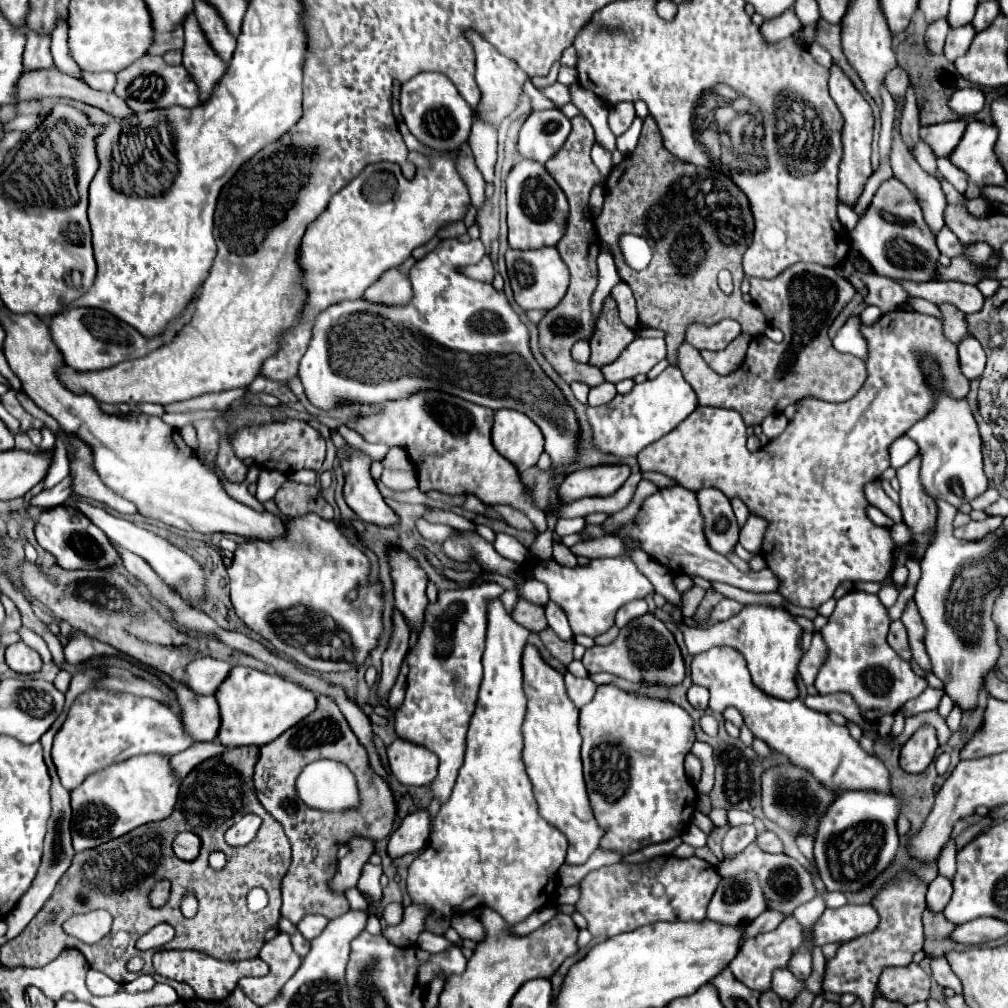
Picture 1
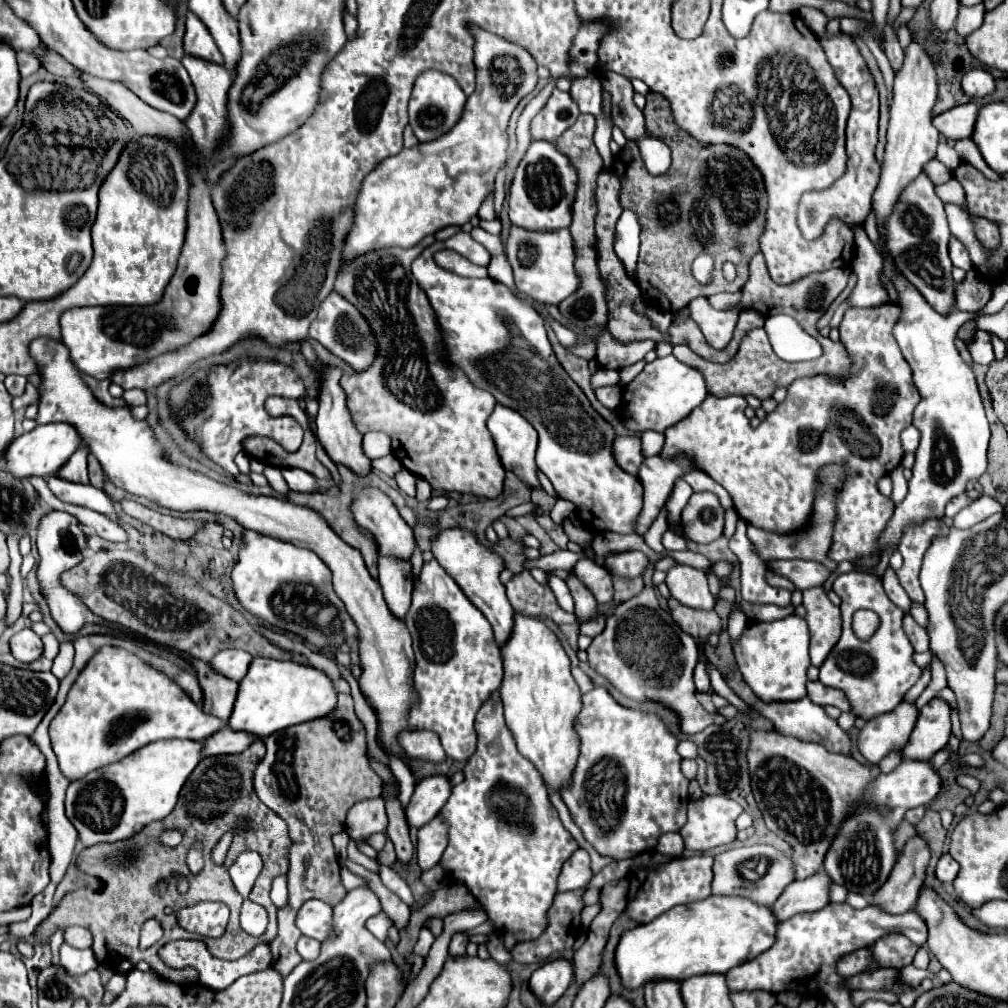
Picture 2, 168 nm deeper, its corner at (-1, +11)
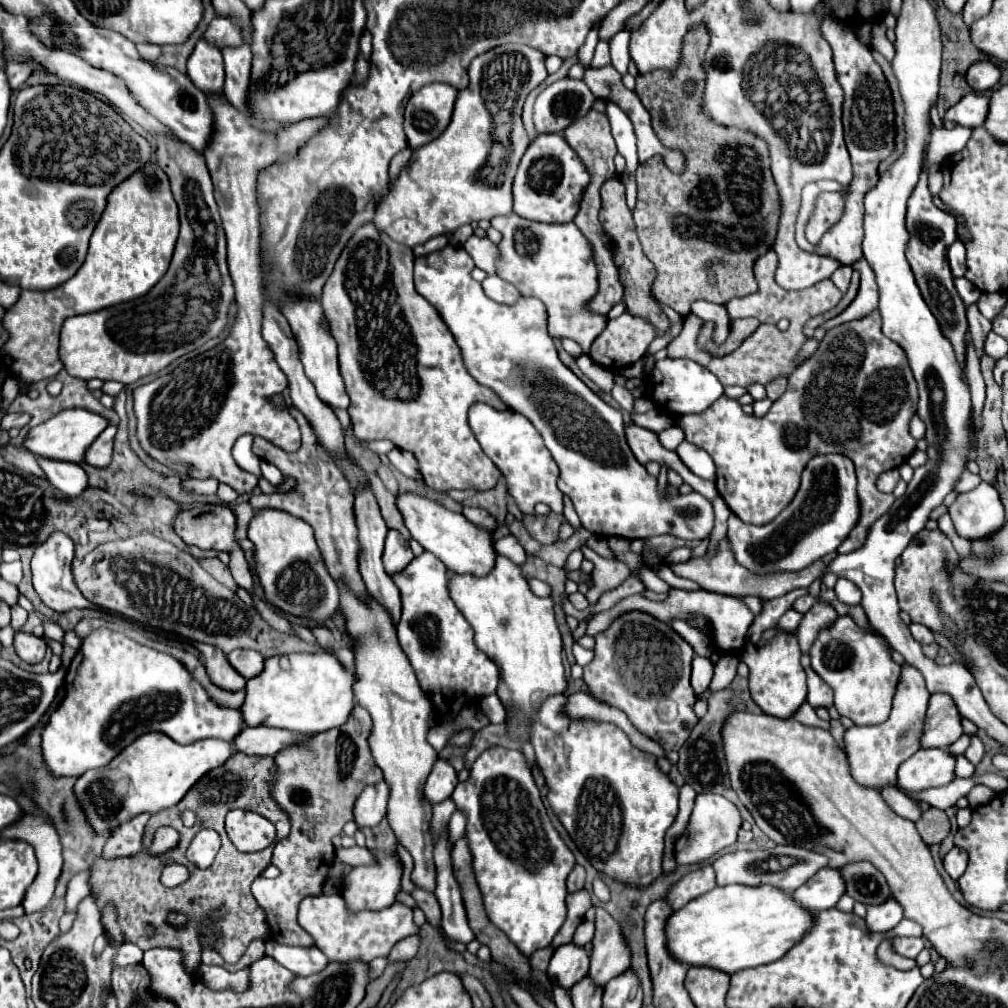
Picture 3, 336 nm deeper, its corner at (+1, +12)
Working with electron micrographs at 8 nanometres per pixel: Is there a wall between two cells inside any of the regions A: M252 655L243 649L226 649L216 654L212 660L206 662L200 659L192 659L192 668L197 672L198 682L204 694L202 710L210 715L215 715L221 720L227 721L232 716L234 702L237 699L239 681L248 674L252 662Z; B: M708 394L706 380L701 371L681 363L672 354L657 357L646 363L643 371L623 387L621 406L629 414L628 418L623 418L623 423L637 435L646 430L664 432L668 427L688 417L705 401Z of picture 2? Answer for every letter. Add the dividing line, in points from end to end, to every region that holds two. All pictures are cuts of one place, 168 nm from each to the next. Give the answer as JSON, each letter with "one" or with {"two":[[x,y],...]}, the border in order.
{"A":{"two":[[209,661],[217,671],[238,682]]},"B":"one"}

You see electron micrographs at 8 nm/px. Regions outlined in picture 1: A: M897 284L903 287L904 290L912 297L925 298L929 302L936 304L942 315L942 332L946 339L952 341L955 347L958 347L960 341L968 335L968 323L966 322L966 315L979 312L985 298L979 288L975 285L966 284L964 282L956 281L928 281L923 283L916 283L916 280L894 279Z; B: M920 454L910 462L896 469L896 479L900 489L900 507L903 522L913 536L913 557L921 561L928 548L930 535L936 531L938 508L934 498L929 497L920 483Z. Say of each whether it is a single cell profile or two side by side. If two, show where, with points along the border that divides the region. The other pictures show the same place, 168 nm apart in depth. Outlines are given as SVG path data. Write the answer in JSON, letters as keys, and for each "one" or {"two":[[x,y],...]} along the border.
{"A":{"two":[[936,304],[939,302],[949,302],[958,307],[965,315]]},"B":"one"}

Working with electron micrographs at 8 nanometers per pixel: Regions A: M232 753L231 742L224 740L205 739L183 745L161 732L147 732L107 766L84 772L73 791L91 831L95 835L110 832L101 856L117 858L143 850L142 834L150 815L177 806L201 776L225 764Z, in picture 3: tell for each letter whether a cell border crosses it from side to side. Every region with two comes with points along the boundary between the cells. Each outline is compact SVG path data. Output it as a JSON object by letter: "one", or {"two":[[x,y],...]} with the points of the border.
{"A":{"two":[[150,814],[144,812],[135,815],[110,832]]}}

